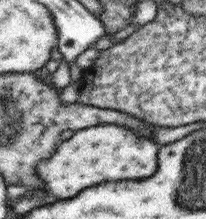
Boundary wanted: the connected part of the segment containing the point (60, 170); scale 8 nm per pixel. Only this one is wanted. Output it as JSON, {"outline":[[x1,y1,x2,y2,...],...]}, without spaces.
{"outline":[[100,124,78,129,69,139,56,147,52,158,36,168,46,184,46,190,56,198,72,198,84,188,98,186,112,180,140,180,150,176,158,164,158,144,154,139,142,138,127,126]]}

